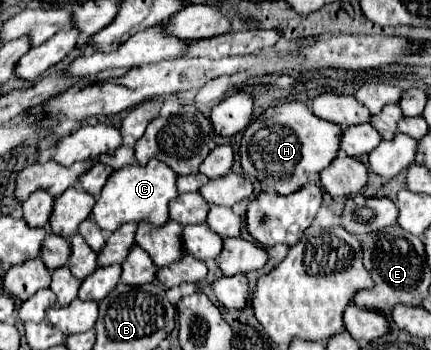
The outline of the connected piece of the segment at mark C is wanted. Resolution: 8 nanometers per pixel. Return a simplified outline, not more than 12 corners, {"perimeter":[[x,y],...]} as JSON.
{"perimeter":[[159,159],[109,175],[91,219],[123,223],[161,227],[177,197]]}

